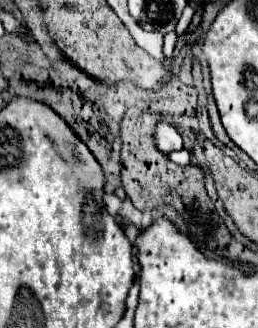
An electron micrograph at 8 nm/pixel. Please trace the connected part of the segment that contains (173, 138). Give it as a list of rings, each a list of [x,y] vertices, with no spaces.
[[[158,123],[156,127],[156,147],[162,151],[162,153],[172,153],[172,151],[178,151],[182,149],[182,137],[178,135],[178,131],[168,125],[168,123]]]

